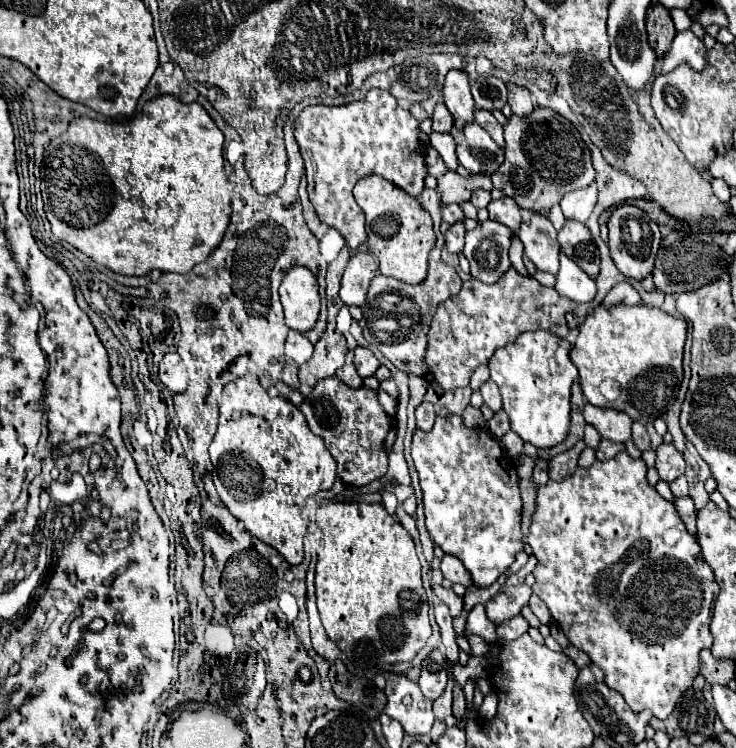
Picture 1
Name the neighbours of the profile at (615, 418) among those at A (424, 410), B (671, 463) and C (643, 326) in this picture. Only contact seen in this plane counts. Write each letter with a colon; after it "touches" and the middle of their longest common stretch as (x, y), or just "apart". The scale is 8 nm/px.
A: apart
B: apart
C: touches (613, 409)

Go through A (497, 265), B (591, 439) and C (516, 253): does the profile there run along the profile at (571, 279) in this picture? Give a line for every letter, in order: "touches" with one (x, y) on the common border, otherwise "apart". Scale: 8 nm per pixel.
A: apart
B: apart
C: apart

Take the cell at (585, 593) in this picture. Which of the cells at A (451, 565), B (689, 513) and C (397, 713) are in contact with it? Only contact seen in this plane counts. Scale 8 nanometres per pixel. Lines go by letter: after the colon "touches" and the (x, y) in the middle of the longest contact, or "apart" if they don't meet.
A: apart
B: touches (682, 521)
C: apart

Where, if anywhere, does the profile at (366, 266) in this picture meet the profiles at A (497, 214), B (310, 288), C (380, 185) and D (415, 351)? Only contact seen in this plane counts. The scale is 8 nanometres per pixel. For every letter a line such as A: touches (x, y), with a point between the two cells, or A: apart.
A: apart
B: apart
C: touches (376, 259)
D: touches (368, 291)

